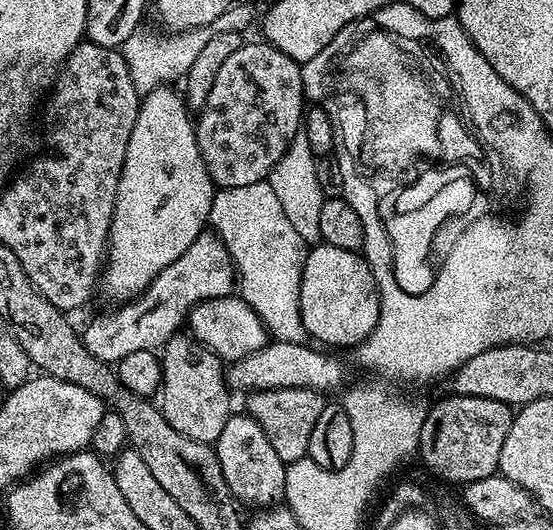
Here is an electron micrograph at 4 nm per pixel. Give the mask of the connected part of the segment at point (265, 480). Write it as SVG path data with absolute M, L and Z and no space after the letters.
M236 412L225 423L221 435L213 442L225 483L229 483L236 502L255 507L271 507L284 500L287 465L273 451L273 443L265 439L265 431L257 419L248 417L246 412Z

